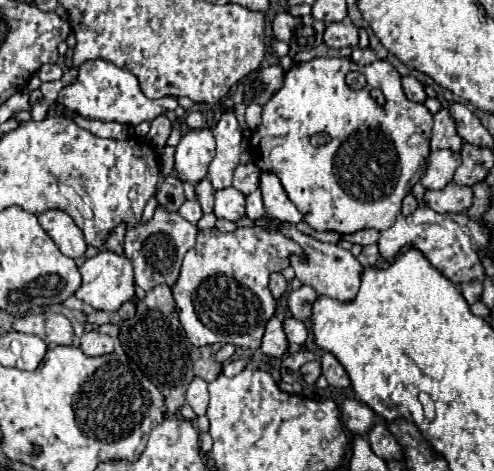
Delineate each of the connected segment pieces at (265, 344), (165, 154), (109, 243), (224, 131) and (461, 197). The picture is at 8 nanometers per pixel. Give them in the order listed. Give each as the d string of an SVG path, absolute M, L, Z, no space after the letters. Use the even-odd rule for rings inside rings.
M272 316L266 324L266 332L262 338L262 352L268 356L280 358L286 354L286 348L288 348L288 340L286 340L286 334L282 330L282 322L276 316Z
M166 146L166 148L160 152L160 168L162 168L162 174L164 174L164 176L172 174L172 170L174 170L174 148Z
M122 224L122 226L118 226L110 236L108 236L108 240L106 240L106 244L104 244L104 248L106 250L110 250L110 252L116 252L116 254L122 254L122 246L124 246L124 232L126 232L126 226Z
M230 110L224 112L212 134L216 140L216 156L210 162L208 180L212 182L214 190L222 190L232 186L232 176L242 152L242 132L236 116Z
M450 182L442 190L426 190L424 202L438 214L448 212L466 212L472 206L474 192L468 186L460 186L456 182Z

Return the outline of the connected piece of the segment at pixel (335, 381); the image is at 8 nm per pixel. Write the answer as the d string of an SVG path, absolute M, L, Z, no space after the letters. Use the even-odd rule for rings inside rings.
M326 352L320 358L320 364L322 364L322 376L328 380L330 386L334 386L334 388L348 388L350 386L350 378L348 378L346 370L332 354Z

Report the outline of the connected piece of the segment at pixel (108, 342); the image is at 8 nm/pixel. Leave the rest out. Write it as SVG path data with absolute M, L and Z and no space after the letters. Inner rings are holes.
M84 332L84 336L80 338L80 348L86 356L104 356L114 352L114 342L110 336L100 334L100 332Z

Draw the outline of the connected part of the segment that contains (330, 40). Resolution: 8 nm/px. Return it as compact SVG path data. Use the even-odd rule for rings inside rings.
M336 22L330 24L324 32L324 44L328 48L344 48L358 44L358 28L352 22Z

